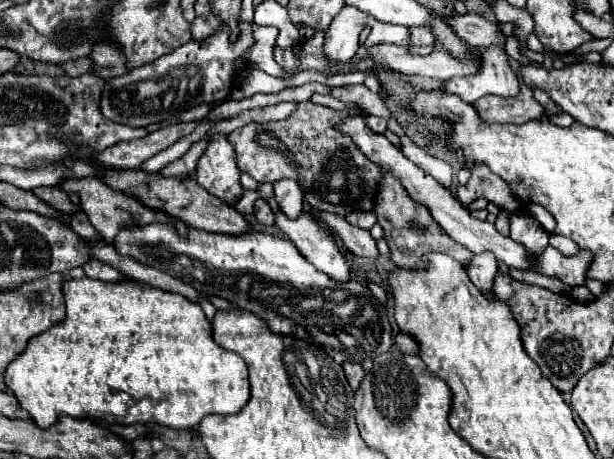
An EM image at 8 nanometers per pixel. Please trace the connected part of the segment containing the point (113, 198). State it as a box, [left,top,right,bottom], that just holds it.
[61,178,187,242]

